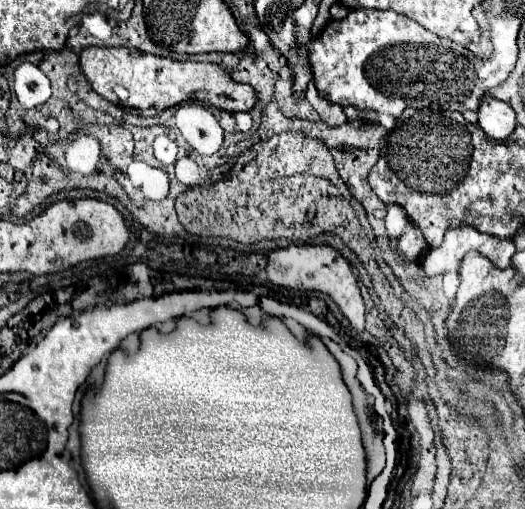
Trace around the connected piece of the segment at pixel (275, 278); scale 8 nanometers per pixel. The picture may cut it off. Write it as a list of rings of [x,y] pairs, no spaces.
[[[288,246],[278,248],[268,254],[268,280],[274,286],[282,286],[288,290],[318,290],[328,294],[340,312],[348,318],[354,330],[364,330],[364,302],[360,296],[360,288],[350,264],[330,246]]]

